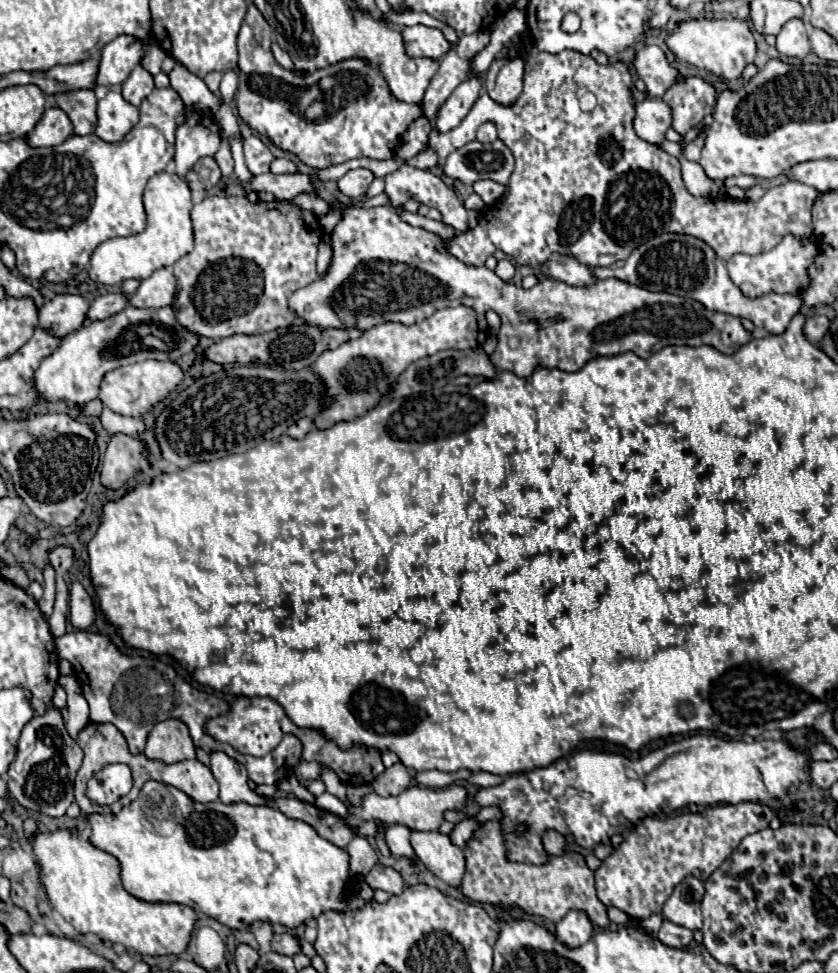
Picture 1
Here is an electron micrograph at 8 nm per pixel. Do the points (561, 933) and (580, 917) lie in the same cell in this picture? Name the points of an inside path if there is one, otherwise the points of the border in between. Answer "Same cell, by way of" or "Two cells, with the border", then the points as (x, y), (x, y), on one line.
Same cell, by way of (564, 929), (579, 927)

